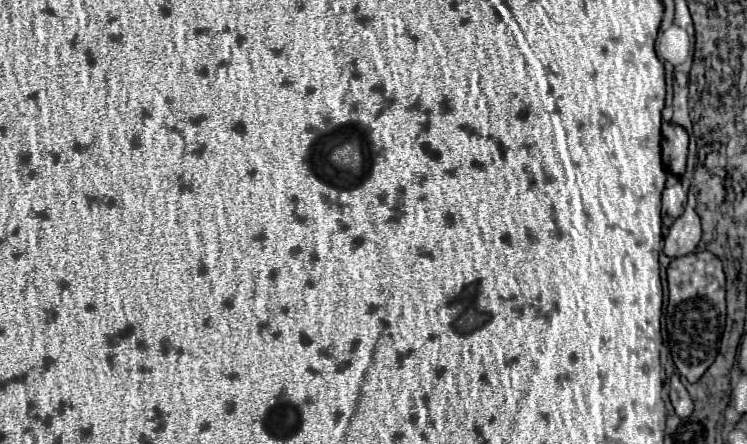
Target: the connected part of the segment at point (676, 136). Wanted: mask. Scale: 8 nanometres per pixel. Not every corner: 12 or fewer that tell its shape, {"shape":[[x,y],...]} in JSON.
{"shape":[[663,125],[663,165],[685,173],[689,135]]}

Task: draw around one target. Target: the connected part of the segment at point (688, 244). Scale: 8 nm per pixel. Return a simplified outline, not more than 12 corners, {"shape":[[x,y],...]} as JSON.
{"shape":[[683,211],[665,237],[671,259],[695,253],[701,241],[699,217]]}

